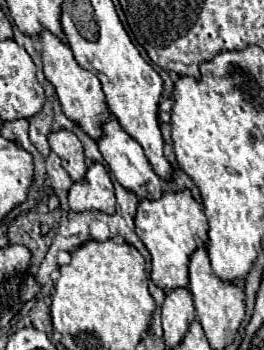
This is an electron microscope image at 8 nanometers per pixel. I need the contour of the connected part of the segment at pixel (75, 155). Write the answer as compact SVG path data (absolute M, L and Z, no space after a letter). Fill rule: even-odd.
M60 128L56 132L50 132L48 142L50 142L50 148L60 156L62 168L70 174L70 178L74 182L82 180L86 172L86 156L84 156L82 142L76 138L76 134Z

